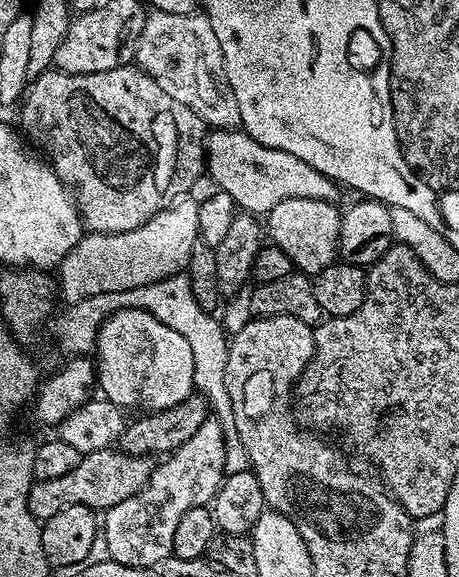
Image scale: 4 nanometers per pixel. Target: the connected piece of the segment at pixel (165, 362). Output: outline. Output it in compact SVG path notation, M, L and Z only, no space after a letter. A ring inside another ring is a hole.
M120 309L118 313L105 318L97 331L95 344L95 381L103 392L104 400L137 411L156 411L170 409L194 392L193 376L195 375L195 359L191 355L191 343L179 335L179 331L171 331L167 323L155 319L142 309Z

